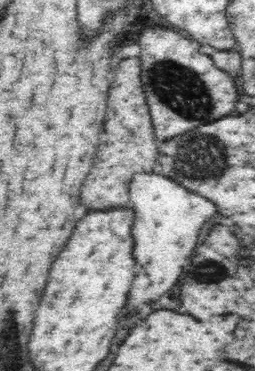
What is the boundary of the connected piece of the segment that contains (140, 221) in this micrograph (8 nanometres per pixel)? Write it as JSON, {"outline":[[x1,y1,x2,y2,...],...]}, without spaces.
{"outline":[[156,173,134,174,129,183,130,206,134,209,133,238,135,238,135,278,131,286,129,312,135,312,145,302,159,300,167,290,171,290,179,276,181,266,191,258,195,244,199,240,201,226,215,216,217,208,207,198,187,192,171,178]]}

